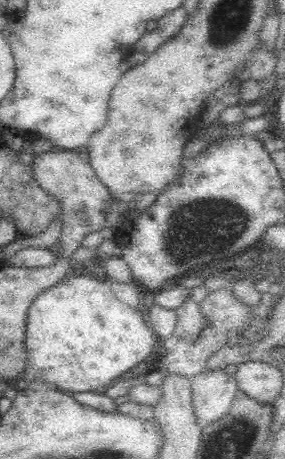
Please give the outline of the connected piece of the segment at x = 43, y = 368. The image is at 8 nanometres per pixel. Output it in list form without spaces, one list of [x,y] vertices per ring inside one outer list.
[[[85,267],[75,269],[59,284],[39,293],[28,309],[25,345],[29,369],[35,377],[64,392],[65,389],[73,393],[96,392],[101,387],[108,388],[123,373],[151,356],[151,352],[160,351],[160,343],[143,310],[133,309],[119,300],[111,290],[109,281],[101,283],[97,279],[91,279]]]

